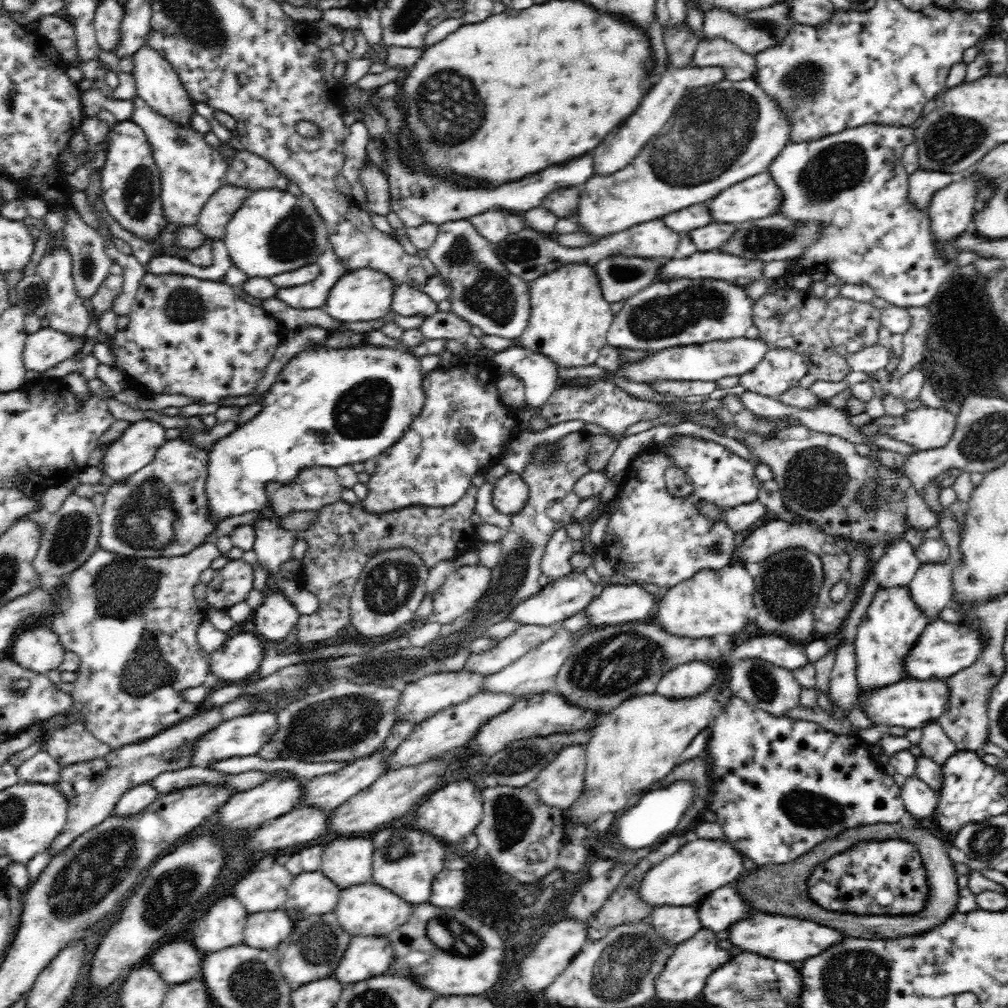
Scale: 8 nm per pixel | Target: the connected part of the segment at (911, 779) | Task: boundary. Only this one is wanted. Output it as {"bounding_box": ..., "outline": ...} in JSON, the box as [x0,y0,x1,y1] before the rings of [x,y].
{"bounding_box":[901,775,938,818],"outline":[[[918,775],[906,777],[901,786],[901,797],[907,812],[917,818],[929,818],[938,804],[935,790]]]}

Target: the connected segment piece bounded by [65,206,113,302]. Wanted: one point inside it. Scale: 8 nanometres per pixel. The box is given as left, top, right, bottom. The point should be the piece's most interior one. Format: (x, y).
(90, 264)

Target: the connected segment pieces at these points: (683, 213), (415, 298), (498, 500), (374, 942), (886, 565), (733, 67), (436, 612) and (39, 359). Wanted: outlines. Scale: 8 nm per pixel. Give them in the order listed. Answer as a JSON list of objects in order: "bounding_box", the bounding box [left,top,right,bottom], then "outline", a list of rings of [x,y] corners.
[{"bounding_box":[661,202,715,234],"outline":[[[708,202],[688,206],[688,208],[666,214],[661,219],[666,223],[666,226],[672,227],[672,230],[679,234],[689,234],[691,230],[702,228],[715,222]]]},{"bounding_box":[392,283,438,316],"outline":[[[400,283],[392,290],[392,314],[402,316],[432,316],[438,308],[435,300],[426,293],[410,286],[409,283]]]},{"bounding_box":[492,472,528,514],"outline":[[[516,472],[502,476],[492,490],[492,505],[501,514],[518,514],[525,508],[528,498],[528,485]]]},{"bounding_box":[336,937,394,985],"outline":[[[352,937],[350,946],[336,966],[336,980],[343,985],[384,975],[394,961],[388,937]]]},{"bounding_box":[874,539,921,587],"outline":[[[905,539],[888,544],[874,564],[874,577],[880,587],[908,586],[921,565],[915,548]]]},{"bounding_box":[693,37,756,81],"outline":[[[722,37],[700,40],[693,56],[693,64],[700,68],[722,67],[724,79],[730,81],[752,79],[756,72],[754,55],[744,52]]]},{"bounding_box":[431,566,492,625],"outline":[[[463,566],[448,574],[446,581],[432,596],[431,619],[441,625],[462,617],[484,596],[492,583],[491,570],[486,566]]]},{"bounding_box":[23,327,88,373],"outline":[[[42,327],[28,335],[23,361],[26,370],[45,373],[49,368],[81,352],[88,343],[86,336],[72,336],[52,327]]]}]

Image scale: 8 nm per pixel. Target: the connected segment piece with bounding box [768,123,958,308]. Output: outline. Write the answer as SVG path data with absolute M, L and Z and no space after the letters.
M866 124L813 140L788 143L768 167L772 178L783 192L781 215L791 220L821 220L824 236L808 247L797 259L794 273L812 275L824 272L830 279L842 279L848 285L865 285L875 294L899 307L926 306L938 288L958 266L956 261L937 258L938 241L930 232L928 213L918 213L914 203L906 203L908 172L902 165L905 146L915 142L915 127L888 124Z

